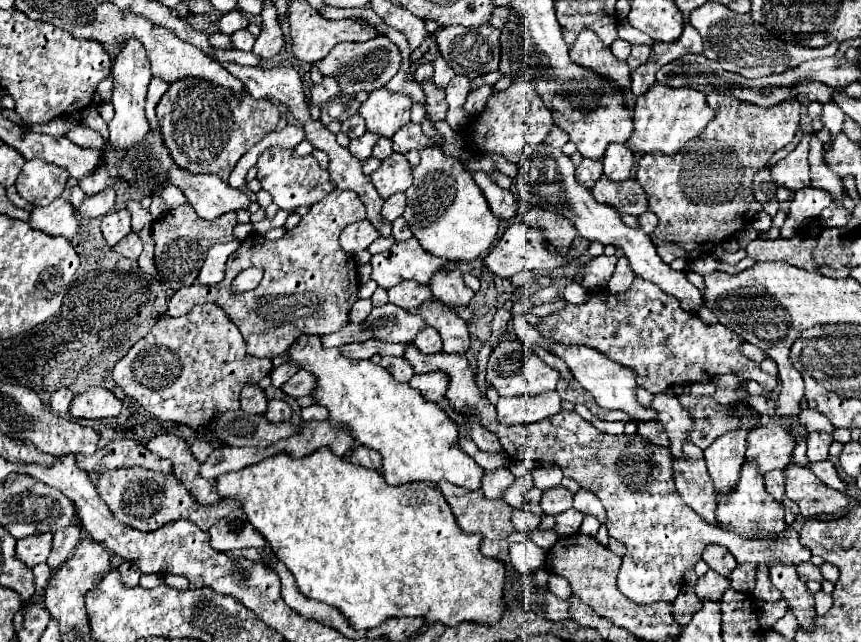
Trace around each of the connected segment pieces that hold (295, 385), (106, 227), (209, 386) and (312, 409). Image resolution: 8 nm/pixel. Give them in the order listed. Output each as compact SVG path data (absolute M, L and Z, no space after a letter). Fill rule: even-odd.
M300 370L298 374L294 374L284 386L282 390L294 398L300 398L300 396L312 396L312 392L316 390L316 376L306 372L306 370Z
M114 210L114 212L108 212L106 216L102 216L100 230L102 230L102 234L104 234L108 246L114 246L114 244L120 242L126 234L132 232L132 226L130 226L130 212L128 212L128 210Z
M208 302L196 306L192 312L180 318L170 318L168 314L160 316L152 330L144 338L140 338L128 350L128 354L120 358L120 362L116 362L112 378L116 382L116 388L122 390L124 396L136 398L156 418L168 422L182 422L198 430L200 426L206 426L214 418L214 414L240 408L240 390L244 388L244 384L262 380L270 374L270 370L270 360L252 358L246 354L242 334L236 324L228 320L224 308L214 302Z
M314 404L314 406L308 406L308 408L302 408L302 420L308 422L308 420L326 420L328 418L328 408L326 406L320 406L320 404Z

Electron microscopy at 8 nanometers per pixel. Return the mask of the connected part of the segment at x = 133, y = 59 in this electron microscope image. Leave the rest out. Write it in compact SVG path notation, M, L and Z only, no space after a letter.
M130 38L124 42L120 48L114 66L112 66L112 78L114 78L114 90L112 90L112 106L116 110L114 118L110 120L110 144L114 148L132 148L136 142L142 140L148 132L148 120L144 116L144 98L146 98L146 88L152 78L150 74L150 62L146 56L146 50L142 44L138 44L136 38Z

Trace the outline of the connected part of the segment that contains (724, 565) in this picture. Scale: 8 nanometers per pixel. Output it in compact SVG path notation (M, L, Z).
M710 546L710 548L706 548L702 558L704 558L704 562L712 570L716 570L722 576L728 576L734 570L734 566L736 566L734 556L726 548L722 548L722 546Z

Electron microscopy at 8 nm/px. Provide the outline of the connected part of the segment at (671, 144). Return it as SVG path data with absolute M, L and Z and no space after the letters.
M654 84L646 94L638 96L634 106L634 132L626 142L626 148L640 154L662 152L676 154L682 146L702 134L706 124L714 118L714 110L708 108L706 96L694 88L670 88Z

